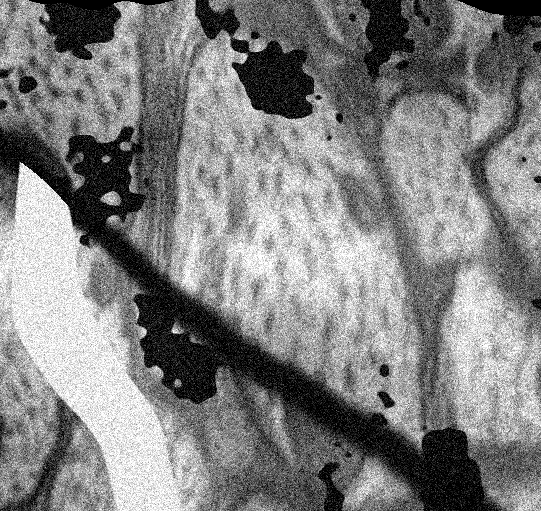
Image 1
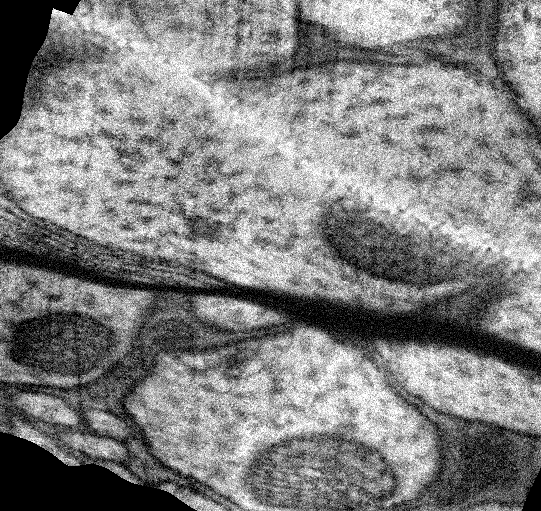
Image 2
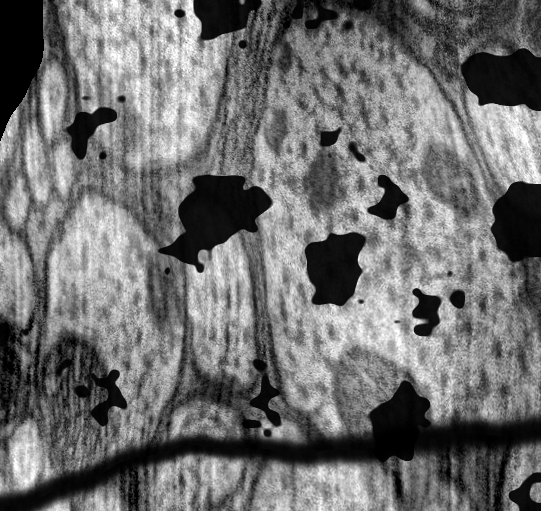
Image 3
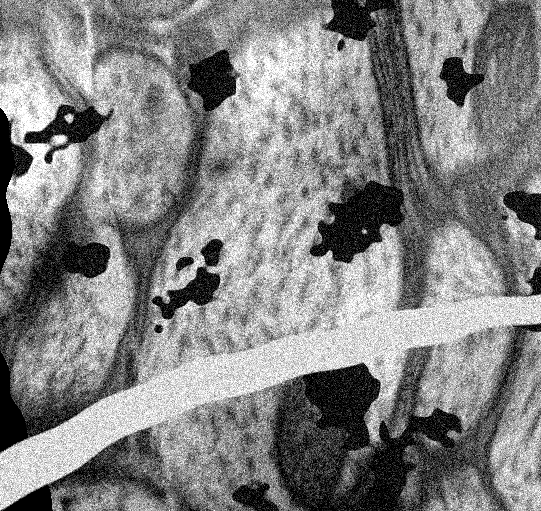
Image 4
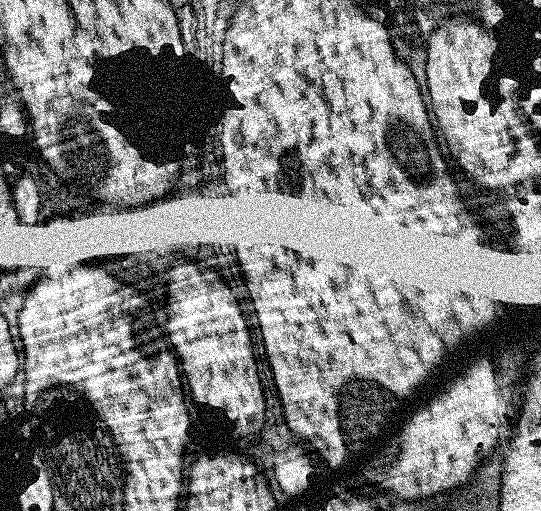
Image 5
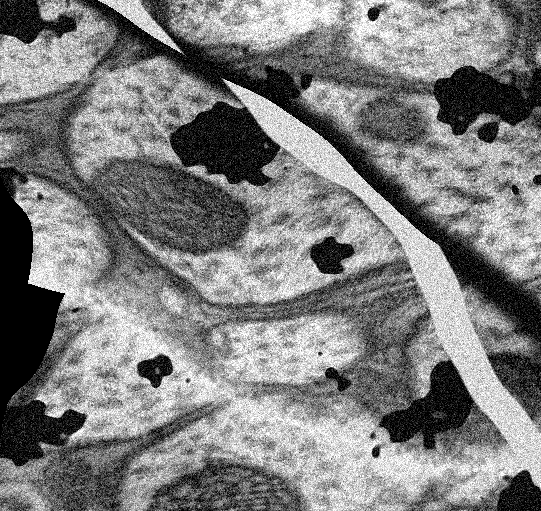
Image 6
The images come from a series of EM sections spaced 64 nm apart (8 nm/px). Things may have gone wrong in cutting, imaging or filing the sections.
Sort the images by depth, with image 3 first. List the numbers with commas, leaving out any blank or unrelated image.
3, 5, 6, 1, 2, 4

